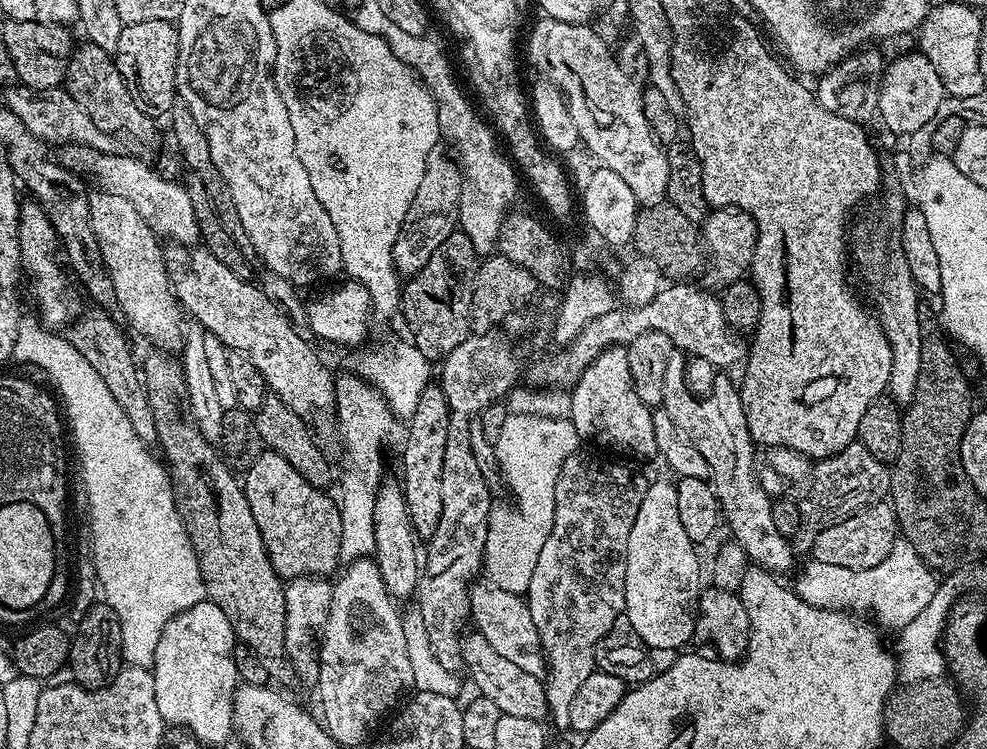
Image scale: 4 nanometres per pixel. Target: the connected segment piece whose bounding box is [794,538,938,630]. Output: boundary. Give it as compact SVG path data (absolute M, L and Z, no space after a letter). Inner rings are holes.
M903 538L897 539L886 558L882 558L882 562L873 568L849 568L847 564L834 566L814 559L809 559L807 563L794 583L794 591L802 602L815 608L834 608L871 618L881 629L899 630L914 622L918 613L929 604L930 598L934 598L938 583L937 573Z

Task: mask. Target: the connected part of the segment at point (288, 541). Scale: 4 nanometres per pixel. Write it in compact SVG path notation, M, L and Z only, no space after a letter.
M263 451L243 473L242 487L246 494L246 502L250 502L250 514L254 514L254 522L258 522L258 534L262 534L262 542L268 551L270 562L281 580L287 582L299 576L331 577L341 567L342 557L342 518L340 506L335 499L331 500L325 489L310 486L286 458L277 452Z

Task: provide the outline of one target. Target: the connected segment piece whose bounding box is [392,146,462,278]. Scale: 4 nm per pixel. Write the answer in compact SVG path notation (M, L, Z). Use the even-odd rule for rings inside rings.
M438 146L426 158L426 170L422 174L422 182L418 182L418 194L414 194L414 202L410 202L410 210L404 219L404 225L400 228L398 238L394 242L392 257L394 266L401 277L407 278L418 274L426 262L430 262L430 254L450 238L450 234L457 231L460 222L460 195L462 194L462 178L460 177L460 165L451 155L443 152L443 147Z

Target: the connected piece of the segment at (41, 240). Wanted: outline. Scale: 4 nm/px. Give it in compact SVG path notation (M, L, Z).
M24 202L20 206L20 262L27 277L29 274L32 278L36 304L40 307L39 319L49 329L63 329L77 315L78 307L76 308L68 293L69 273L62 267L62 260L58 255L56 231L50 218L44 213L43 206L37 202Z

